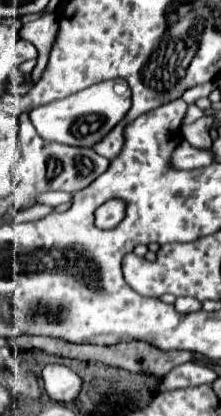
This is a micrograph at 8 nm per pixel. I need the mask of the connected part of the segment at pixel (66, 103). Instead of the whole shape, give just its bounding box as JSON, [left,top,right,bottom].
[29,80,131,148]

